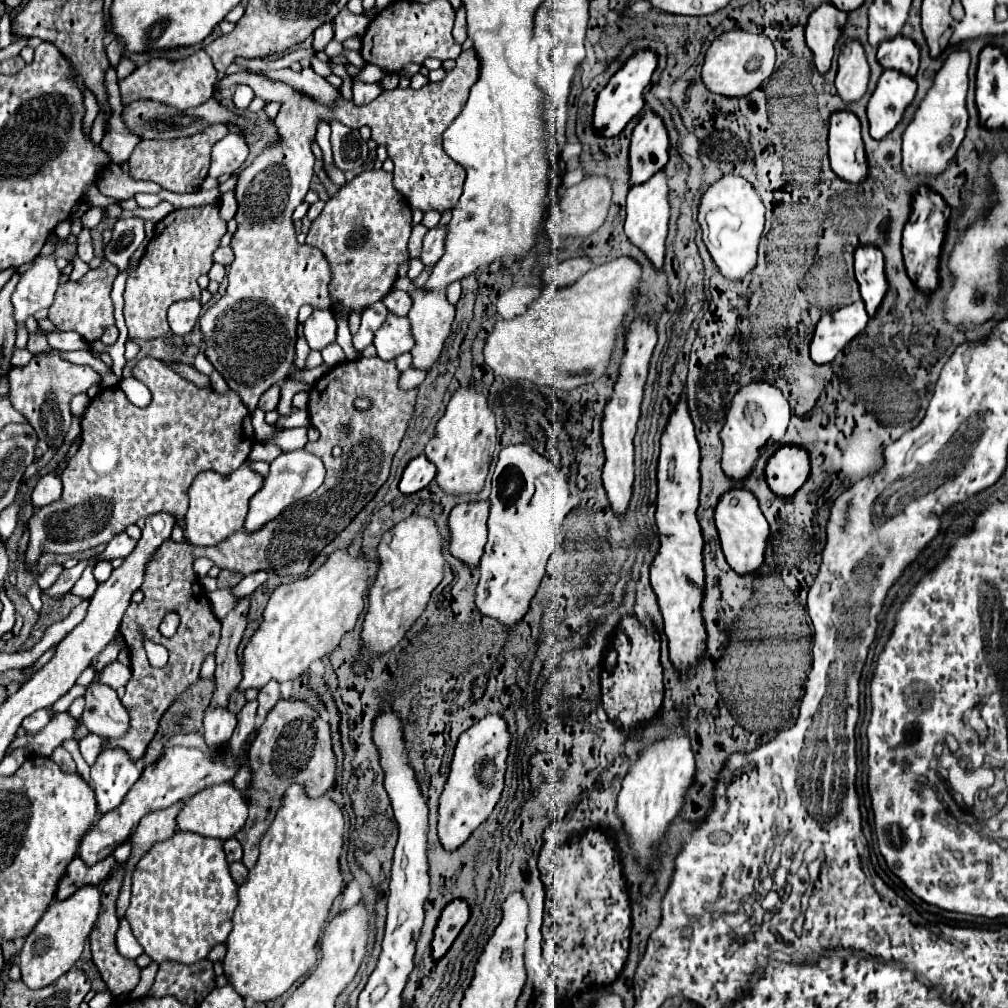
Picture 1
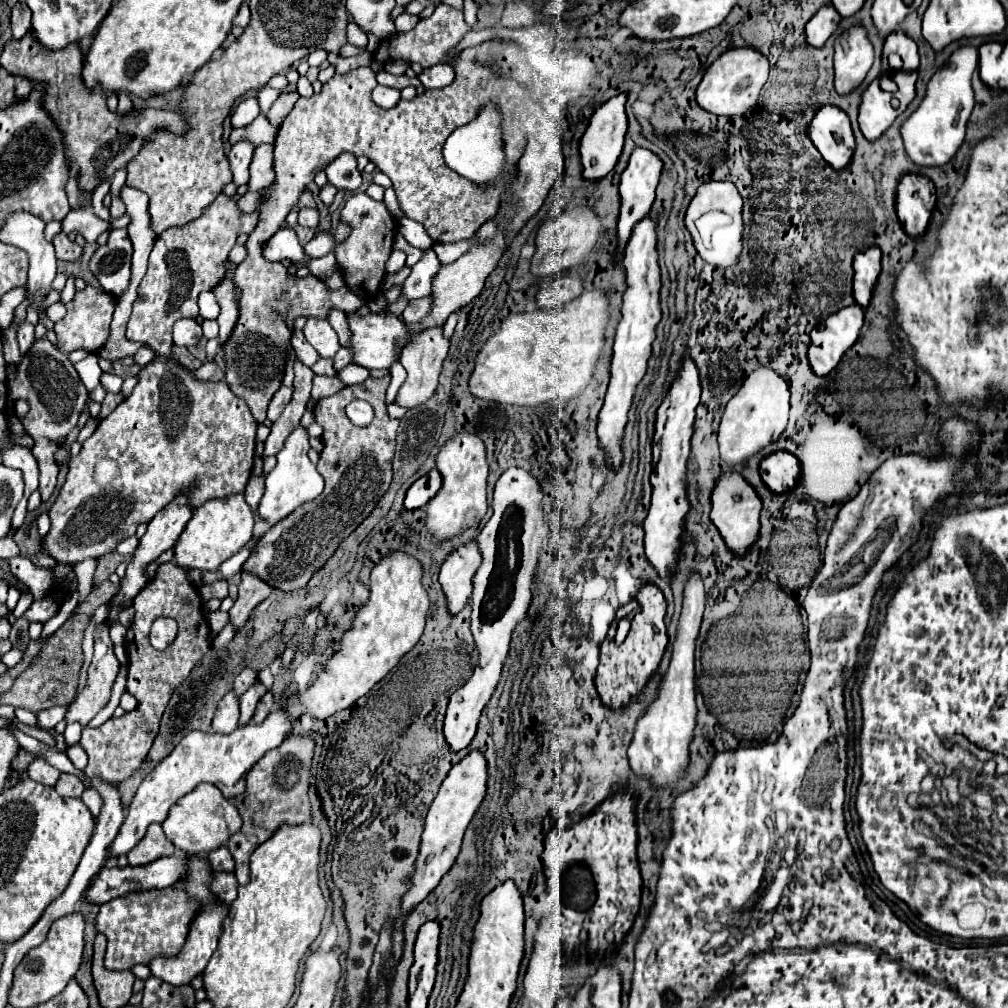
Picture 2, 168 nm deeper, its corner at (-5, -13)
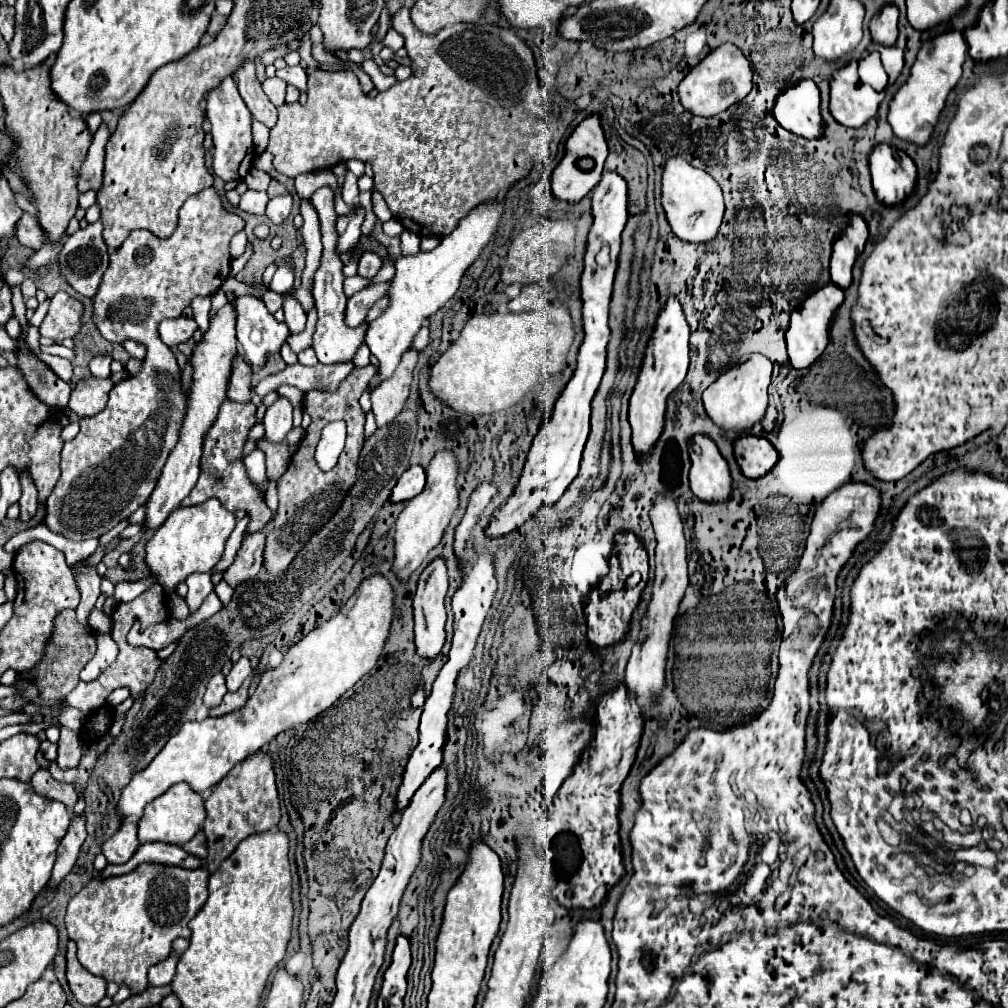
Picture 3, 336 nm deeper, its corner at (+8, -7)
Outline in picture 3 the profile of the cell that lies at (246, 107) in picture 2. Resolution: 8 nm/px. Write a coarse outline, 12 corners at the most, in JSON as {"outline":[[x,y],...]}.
{"outline":[[234,78],[206,96],[214,174],[244,178],[254,160],[252,114]]}

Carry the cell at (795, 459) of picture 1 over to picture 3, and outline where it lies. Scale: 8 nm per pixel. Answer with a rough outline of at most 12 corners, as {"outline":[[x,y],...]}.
{"outline":[[760,436],[734,444],[746,478],[766,476],[778,462],[774,446]]}

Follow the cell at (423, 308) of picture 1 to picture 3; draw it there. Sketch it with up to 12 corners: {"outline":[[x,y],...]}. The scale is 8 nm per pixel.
{"outline":[[418,350],[372,392],[378,426],[392,422],[410,394]]}

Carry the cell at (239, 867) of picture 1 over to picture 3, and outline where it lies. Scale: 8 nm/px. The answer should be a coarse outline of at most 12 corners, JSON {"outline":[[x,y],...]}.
{"outline":[[210,872],[94,878],[66,908],[80,964],[132,994],[202,910]]}

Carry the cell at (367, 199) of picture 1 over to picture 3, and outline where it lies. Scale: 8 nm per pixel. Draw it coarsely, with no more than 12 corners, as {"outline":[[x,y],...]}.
{"outline":[[348,172],[344,182],[344,202],[354,206],[358,200],[358,178]]}

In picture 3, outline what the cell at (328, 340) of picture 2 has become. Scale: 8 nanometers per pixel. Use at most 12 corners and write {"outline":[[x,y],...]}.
{"outline":[[296,300],[284,302],[286,324],[292,334],[306,328],[308,316]]}

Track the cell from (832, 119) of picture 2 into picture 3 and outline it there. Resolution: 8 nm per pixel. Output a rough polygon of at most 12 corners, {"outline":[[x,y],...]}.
{"outline":[[802,80],[778,96],[774,118],[788,132],[824,136],[820,90]]}

